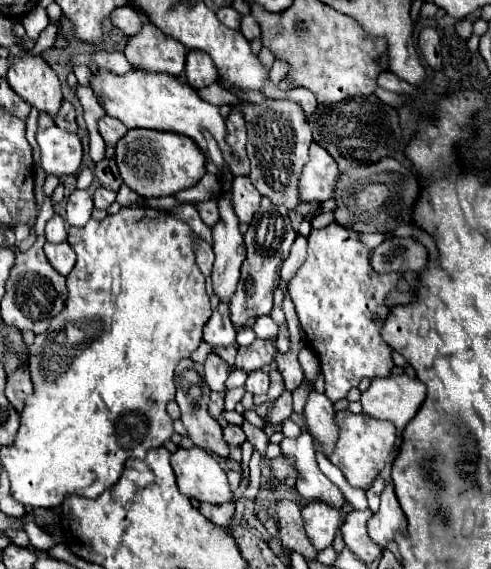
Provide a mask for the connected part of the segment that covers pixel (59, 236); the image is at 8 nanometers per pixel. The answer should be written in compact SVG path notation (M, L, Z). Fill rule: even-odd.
M55 214L47 226L45 226L45 236L47 236L47 242L63 242L67 238L67 230L65 230L65 222L59 214Z

